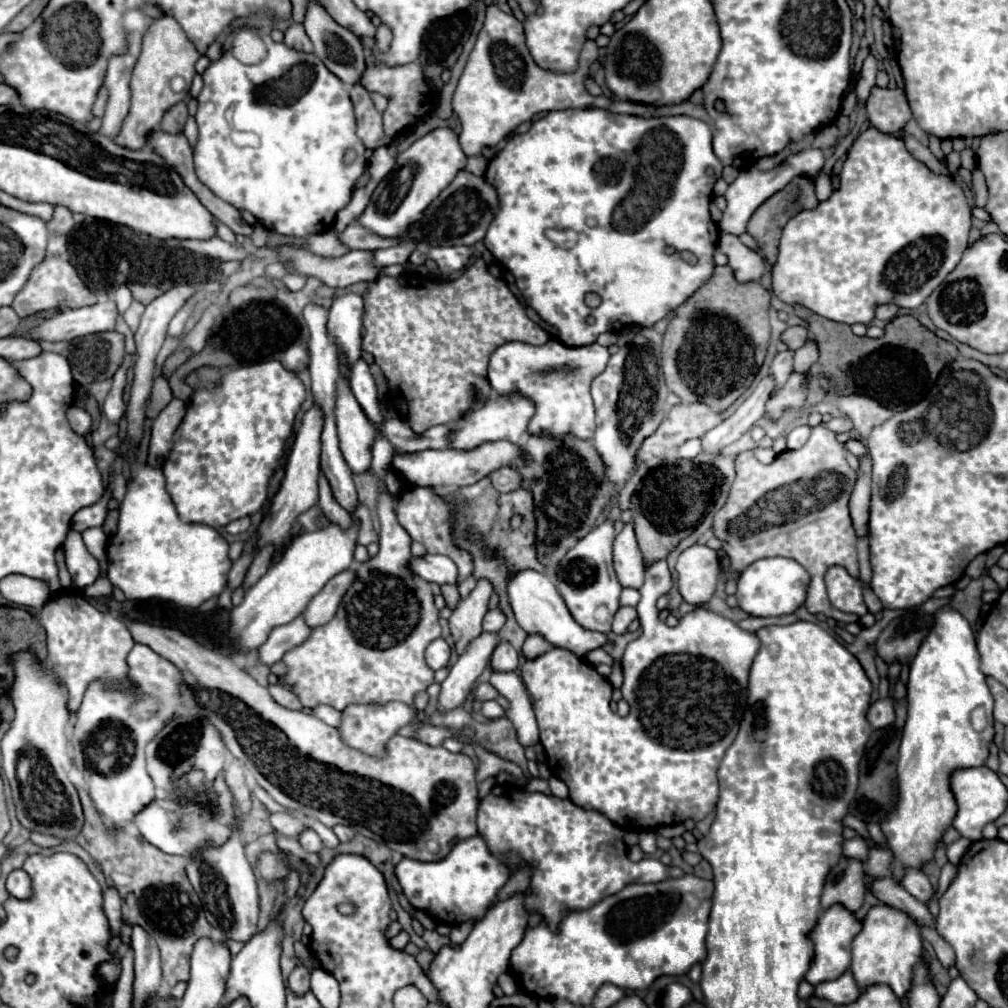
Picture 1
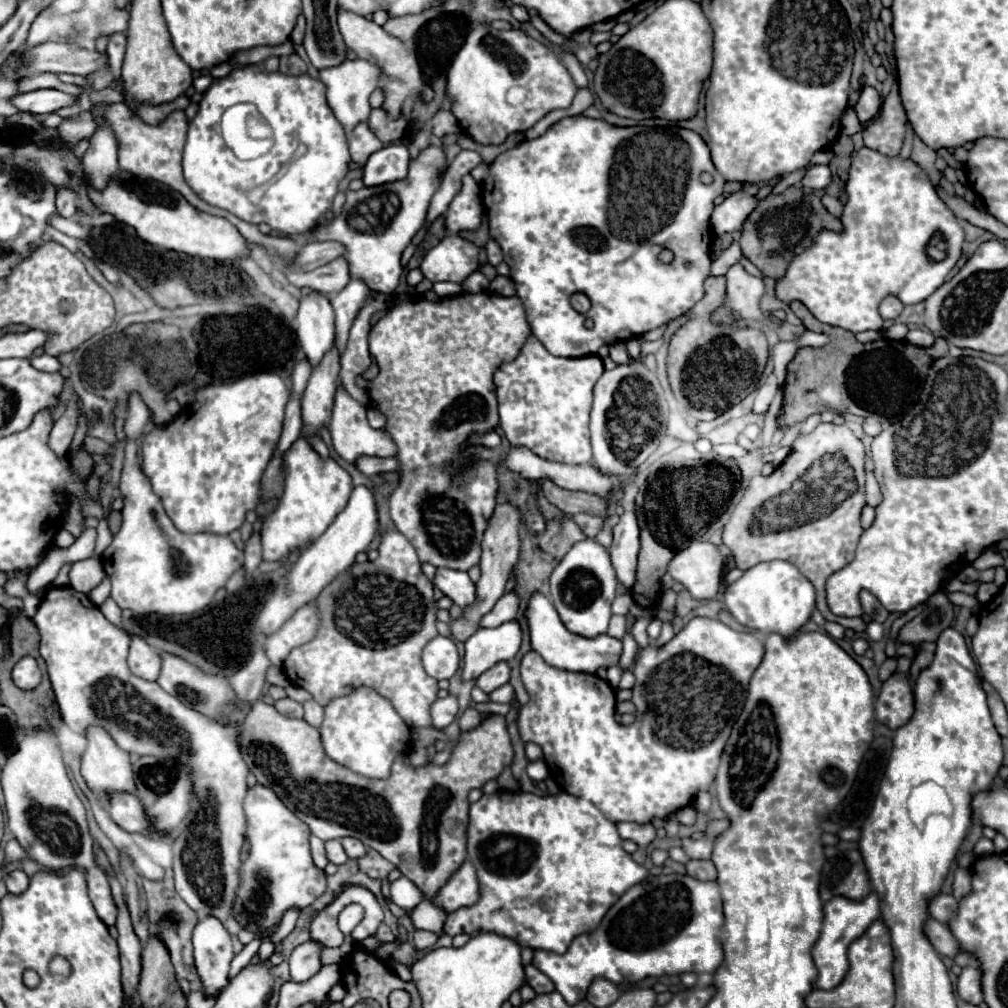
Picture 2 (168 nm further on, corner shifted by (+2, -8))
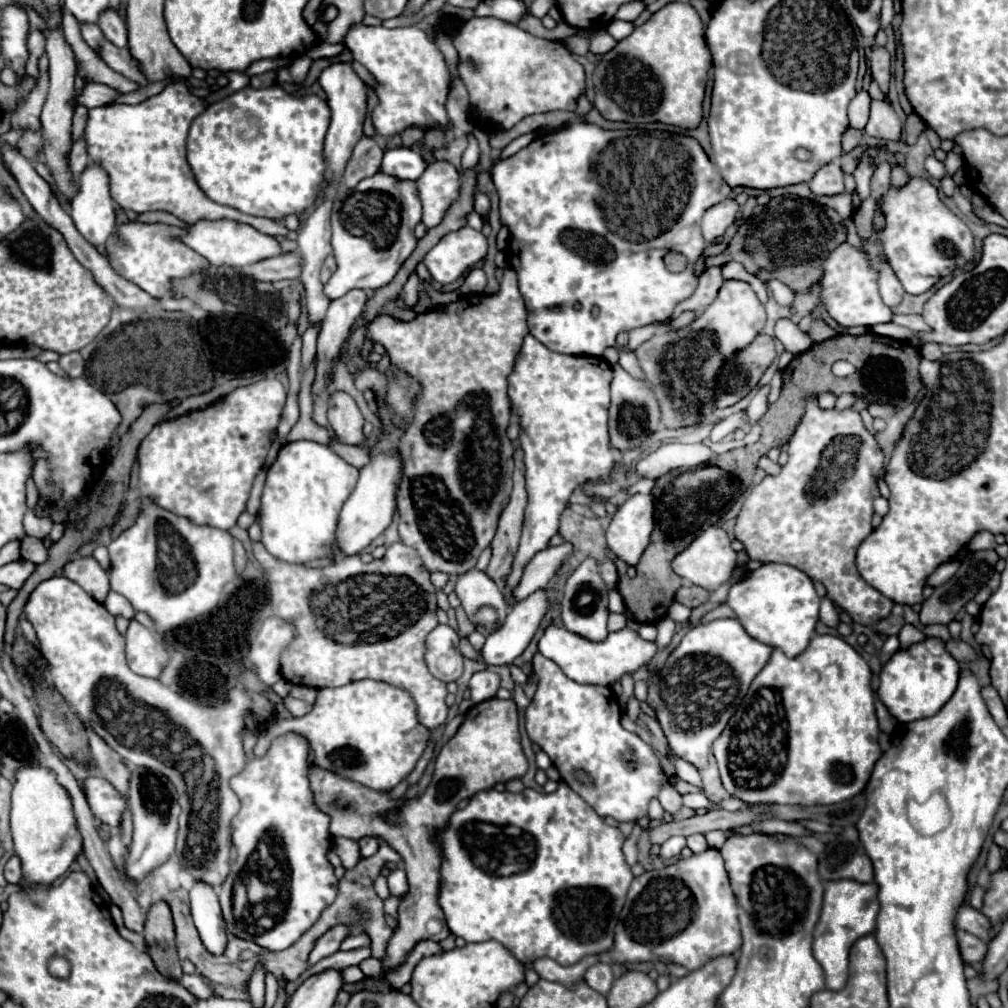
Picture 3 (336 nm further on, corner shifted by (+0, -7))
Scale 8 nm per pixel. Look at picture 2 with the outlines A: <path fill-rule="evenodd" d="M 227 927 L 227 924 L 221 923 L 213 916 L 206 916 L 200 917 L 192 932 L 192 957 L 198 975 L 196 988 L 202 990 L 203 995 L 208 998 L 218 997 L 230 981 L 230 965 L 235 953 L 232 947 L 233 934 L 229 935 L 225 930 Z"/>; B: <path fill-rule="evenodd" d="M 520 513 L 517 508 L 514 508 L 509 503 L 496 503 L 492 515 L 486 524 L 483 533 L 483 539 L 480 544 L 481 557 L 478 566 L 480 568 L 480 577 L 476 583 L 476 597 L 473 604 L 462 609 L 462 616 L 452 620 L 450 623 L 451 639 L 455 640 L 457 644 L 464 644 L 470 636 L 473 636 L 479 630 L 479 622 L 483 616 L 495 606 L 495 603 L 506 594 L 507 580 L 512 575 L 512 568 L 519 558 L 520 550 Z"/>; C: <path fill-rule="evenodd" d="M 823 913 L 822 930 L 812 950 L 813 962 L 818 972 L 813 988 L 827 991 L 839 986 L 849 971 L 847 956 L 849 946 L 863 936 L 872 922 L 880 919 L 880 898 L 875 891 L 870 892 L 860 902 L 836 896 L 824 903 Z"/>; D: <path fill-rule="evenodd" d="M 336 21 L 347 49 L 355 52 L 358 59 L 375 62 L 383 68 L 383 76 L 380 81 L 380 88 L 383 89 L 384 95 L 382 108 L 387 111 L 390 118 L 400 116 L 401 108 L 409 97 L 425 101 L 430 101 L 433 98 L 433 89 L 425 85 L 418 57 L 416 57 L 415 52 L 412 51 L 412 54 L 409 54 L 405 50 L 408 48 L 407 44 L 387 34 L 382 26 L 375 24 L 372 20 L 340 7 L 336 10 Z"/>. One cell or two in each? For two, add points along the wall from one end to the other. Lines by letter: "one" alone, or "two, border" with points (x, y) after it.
A: one
B: one
C: one
D: one

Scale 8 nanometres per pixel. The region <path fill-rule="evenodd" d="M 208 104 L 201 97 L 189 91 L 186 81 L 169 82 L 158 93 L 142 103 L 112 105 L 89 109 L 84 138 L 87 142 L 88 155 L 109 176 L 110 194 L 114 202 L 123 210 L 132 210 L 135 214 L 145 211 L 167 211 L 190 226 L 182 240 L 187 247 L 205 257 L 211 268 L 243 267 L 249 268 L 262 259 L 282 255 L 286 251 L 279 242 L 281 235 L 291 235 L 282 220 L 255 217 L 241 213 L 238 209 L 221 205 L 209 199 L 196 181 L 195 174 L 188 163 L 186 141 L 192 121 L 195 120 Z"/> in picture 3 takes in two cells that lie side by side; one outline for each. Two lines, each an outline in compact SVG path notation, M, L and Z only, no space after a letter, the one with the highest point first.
M178 81L169 82L158 95L153 95L142 103L122 104L114 102L112 105L89 109L84 133L88 155L92 162L97 163L109 176L110 194L114 202L123 210L132 210L135 214L142 214L145 211L167 211L189 225L203 220L229 219L252 225L257 231L272 235L272 237L283 238L281 235L291 235L290 229L285 227L282 220L241 213L238 209L212 201L199 187L195 174L191 170L191 165L188 163L186 141L192 121L201 115L206 107L208 104L203 98L197 97L189 91L189 85L186 81Z
M229 219L219 221L203 220L190 225L186 228L186 231L186 235L182 238L183 243L205 257L211 268L227 268L223 265L229 265L229 267L243 267L243 265L246 265L245 268L249 268L262 259L282 255L286 251L285 247L281 248L281 245L279 245L281 239L261 233L254 229L252 225Z

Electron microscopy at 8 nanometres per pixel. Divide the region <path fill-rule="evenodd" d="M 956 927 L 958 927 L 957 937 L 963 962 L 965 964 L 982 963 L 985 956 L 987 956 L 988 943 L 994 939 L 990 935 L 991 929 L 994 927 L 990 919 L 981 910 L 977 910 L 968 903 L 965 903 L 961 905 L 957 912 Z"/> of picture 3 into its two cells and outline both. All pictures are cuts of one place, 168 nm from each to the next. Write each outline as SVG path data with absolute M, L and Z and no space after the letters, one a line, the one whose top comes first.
M968 903L961 905L957 912L956 927L958 930L968 931L986 943L991 942L990 931L994 927L981 910L971 907Z
M957 931L960 953L965 964L982 963L987 956L988 943L968 931Z

